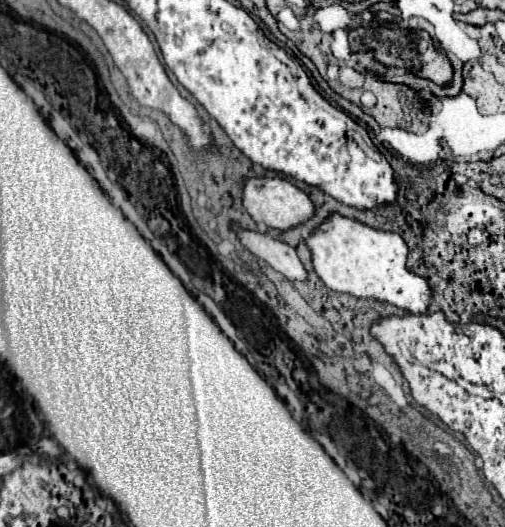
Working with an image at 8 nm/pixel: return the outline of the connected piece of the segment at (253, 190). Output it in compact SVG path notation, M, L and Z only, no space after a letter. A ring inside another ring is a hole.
M251 178L245 182L243 190L243 206L251 214L251 218L263 228L273 228L279 232L293 230L301 224L305 224L313 214L315 214L315 204L311 198L299 190L295 184L283 178Z

